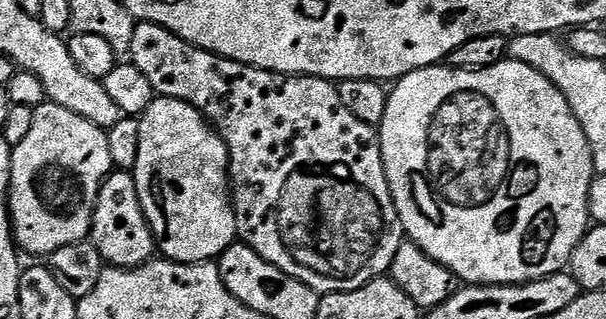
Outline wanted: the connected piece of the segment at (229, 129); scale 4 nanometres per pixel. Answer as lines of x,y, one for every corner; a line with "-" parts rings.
138,21
135,24
132,47
128,57
136,67
140,67
140,71
144,71
148,83
152,83
157,96
171,97
188,103
196,112
202,114
222,137
230,156
232,204
241,244
252,247
252,251
256,251
260,259
272,263
272,267
280,267
284,275
292,275
292,279
300,279
300,283
312,287
319,295
356,291
369,281
389,274
392,259
396,259
396,251
400,251
404,234
400,215
396,211
396,203
390,194
388,179
384,171
382,144
378,138
378,129
364,122
363,119
358,119
348,107
344,107
344,99
340,99
340,91
335,82
326,81
322,77
300,77
289,73
273,73
267,69
257,69
251,65
204,51
151,21

